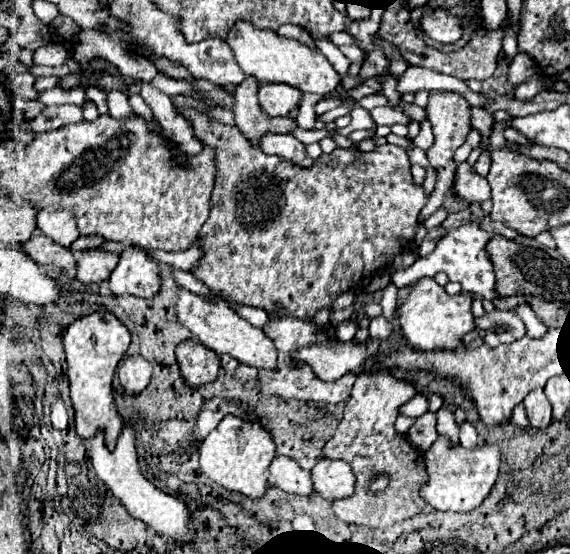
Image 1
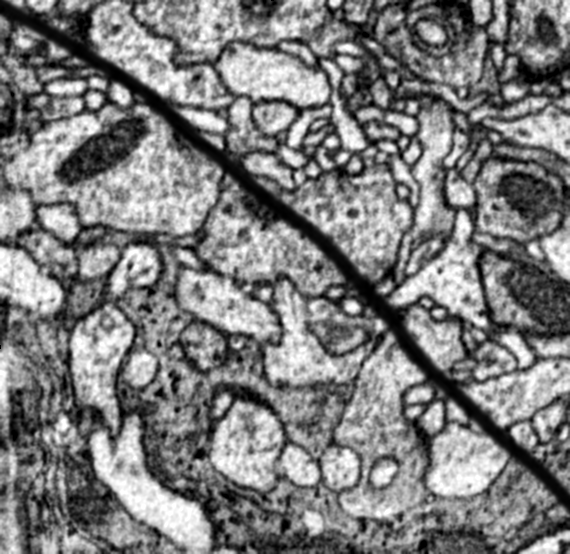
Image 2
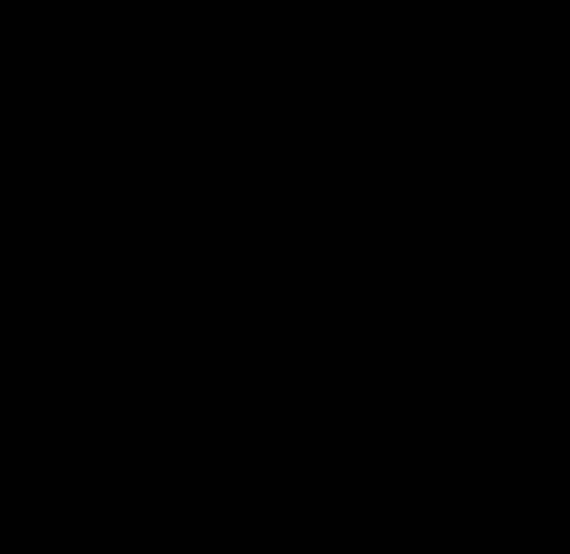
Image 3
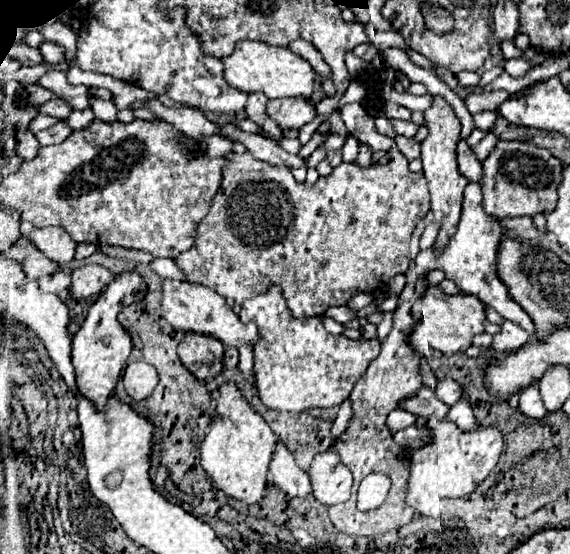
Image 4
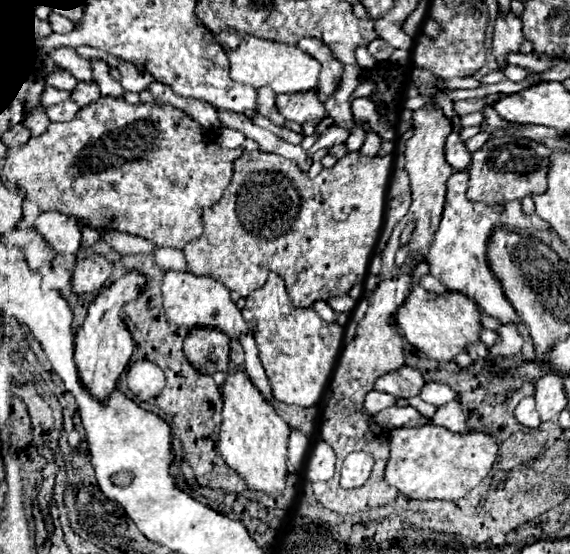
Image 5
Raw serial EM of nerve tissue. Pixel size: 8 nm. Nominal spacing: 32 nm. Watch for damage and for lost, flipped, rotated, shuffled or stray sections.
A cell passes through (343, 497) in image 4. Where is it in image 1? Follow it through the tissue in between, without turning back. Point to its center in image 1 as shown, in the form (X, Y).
(333, 480)

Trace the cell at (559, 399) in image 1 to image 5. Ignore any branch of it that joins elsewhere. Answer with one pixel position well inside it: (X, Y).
(550, 394)

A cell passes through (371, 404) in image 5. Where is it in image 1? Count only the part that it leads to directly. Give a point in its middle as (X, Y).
(418, 406)

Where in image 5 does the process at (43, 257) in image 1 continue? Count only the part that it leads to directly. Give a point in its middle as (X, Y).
(33, 246)

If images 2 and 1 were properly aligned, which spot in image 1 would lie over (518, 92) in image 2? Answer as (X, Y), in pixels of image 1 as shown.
(532, 88)

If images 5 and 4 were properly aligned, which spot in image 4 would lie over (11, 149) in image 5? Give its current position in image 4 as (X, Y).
(5, 173)

